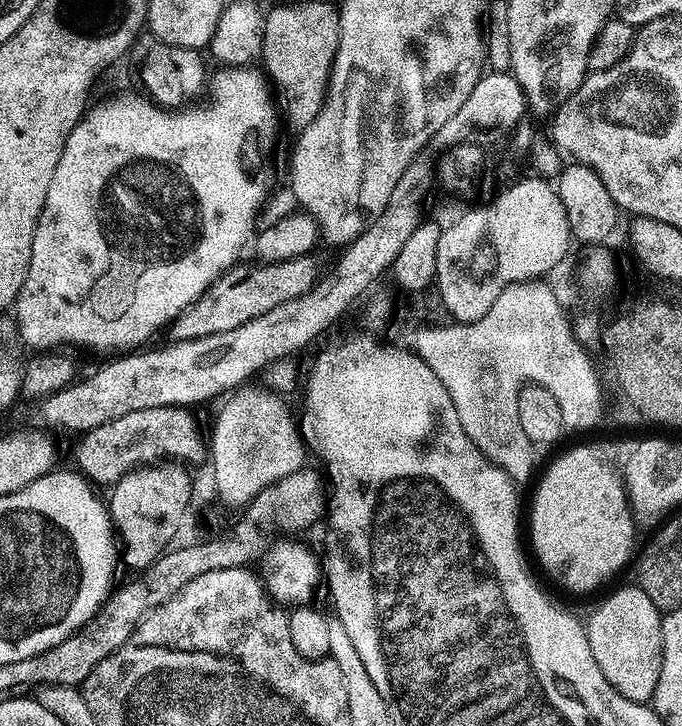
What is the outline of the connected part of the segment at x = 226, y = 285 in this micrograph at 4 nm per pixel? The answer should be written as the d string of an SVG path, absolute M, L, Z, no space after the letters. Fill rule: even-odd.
M300 256L280 263L259 265L246 276L238 279L235 269L229 269L219 277L194 303L172 321L168 334L172 340L189 340L206 337L208 334L232 330L236 326L264 314L281 305L282 302L296 300L313 287L318 279L313 257Z

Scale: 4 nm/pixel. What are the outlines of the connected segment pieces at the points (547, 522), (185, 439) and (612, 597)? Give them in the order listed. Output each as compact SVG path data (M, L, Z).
M572 448L564 452L544 472L532 496L532 552L536 560L561 584L572 592L592 592L615 572L624 568L632 556L632 543L638 529L628 507L623 483L611 467L607 468L592 452Z
M175 404L158 406L150 410L134 410L134 414L122 414L122 418L114 418L114 422L92 428L83 433L81 440L84 441L76 448L79 471L93 485L112 486L132 469L163 458L173 458L189 465L200 464L203 460L205 463L209 459L210 448L205 433L204 436L200 433L199 422L188 412L191 411L187 407Z
M638 586L620 588L612 592L586 620L590 650L598 670L606 674L606 682L626 698L639 704L648 704L658 686L658 674L662 670L662 614L646 598Z

